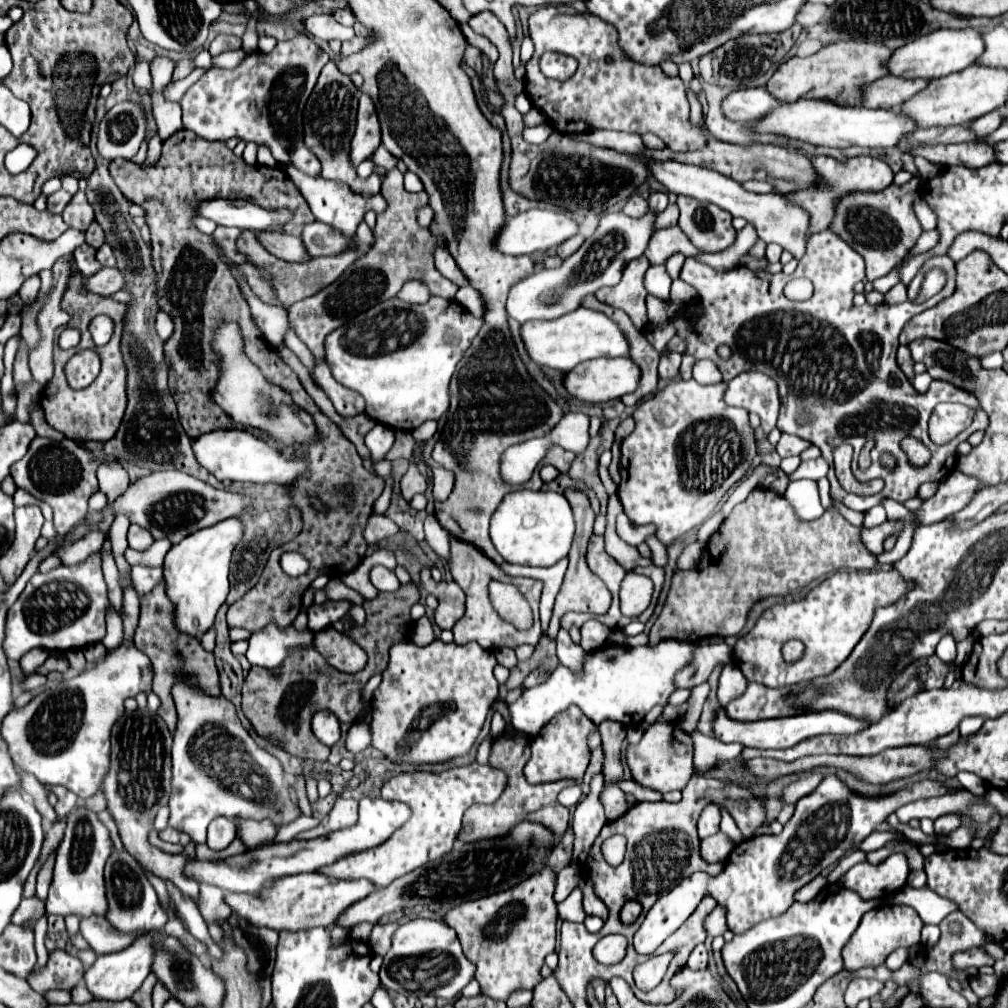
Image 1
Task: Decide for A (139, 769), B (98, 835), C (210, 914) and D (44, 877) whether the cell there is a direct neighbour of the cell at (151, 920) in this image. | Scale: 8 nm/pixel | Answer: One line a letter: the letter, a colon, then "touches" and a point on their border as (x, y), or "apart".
A: touches (133, 857)
B: touches (104, 883)
C: apart
D: apart

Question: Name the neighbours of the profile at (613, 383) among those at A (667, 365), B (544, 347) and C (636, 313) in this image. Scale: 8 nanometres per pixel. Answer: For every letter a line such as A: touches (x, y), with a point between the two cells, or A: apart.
A: apart
B: touches (596, 358)
C: apart

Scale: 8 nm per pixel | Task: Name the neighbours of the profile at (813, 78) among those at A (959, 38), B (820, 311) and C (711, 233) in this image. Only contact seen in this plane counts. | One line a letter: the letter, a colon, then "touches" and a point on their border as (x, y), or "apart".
A: touches (888, 62)
B: apart
C: apart

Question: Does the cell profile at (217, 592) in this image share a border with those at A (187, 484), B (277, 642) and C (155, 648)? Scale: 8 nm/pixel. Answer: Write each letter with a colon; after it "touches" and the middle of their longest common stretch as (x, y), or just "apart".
A: touches (204, 528)
B: apart
C: touches (174, 612)

